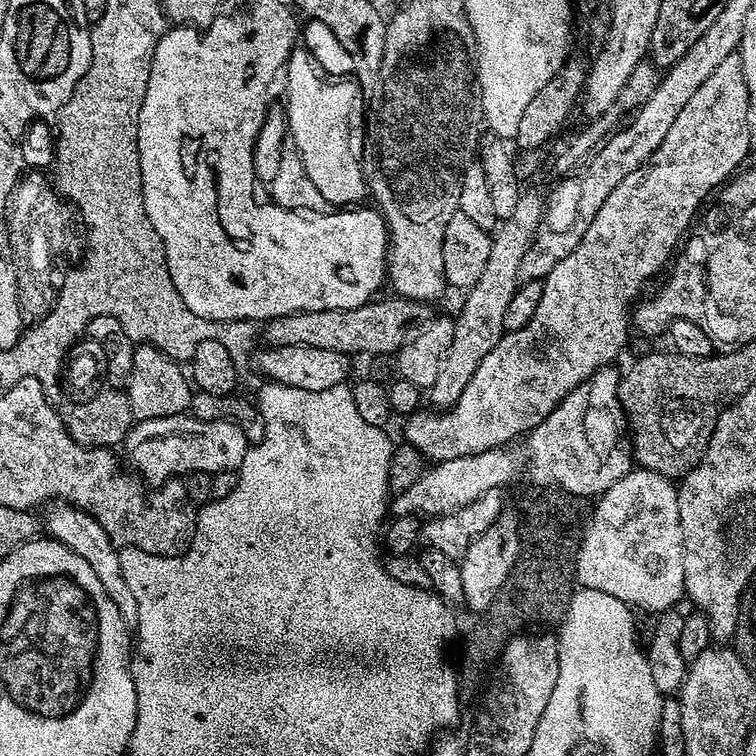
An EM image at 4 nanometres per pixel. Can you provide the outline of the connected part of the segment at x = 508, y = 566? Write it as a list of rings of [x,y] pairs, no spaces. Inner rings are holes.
[[[511,510],[501,512],[500,516],[492,525],[487,528],[466,550],[464,556],[459,557],[460,573],[462,574],[462,594],[464,595],[463,603],[469,604],[476,611],[476,614],[483,614],[494,602],[494,598],[502,590],[502,586],[507,580],[513,579],[516,571],[516,560],[520,556],[522,547],[522,520],[519,515],[515,516]]]

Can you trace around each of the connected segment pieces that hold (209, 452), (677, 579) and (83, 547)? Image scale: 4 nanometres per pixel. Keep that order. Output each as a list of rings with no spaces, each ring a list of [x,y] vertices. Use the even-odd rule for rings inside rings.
[[[189,413],[137,421],[124,441],[126,454],[141,473],[138,474],[152,484],[161,484],[173,476],[185,476],[192,471],[205,471],[212,475],[237,471],[249,447],[245,432],[236,423],[199,420]]]
[[[637,467],[627,472],[621,480],[599,497],[600,504],[591,509],[590,516],[596,520],[596,528],[590,524],[580,543],[580,553],[576,559],[575,583],[582,588],[602,590],[633,609],[645,608],[653,614],[665,613],[675,609],[684,591],[684,549],[680,546],[668,548],[667,540],[680,539],[680,519],[678,518],[678,488],[669,477],[651,472],[648,468]],[[604,540],[620,540],[620,544],[604,544]]]
[[[56,502],[47,509],[48,517],[42,520],[43,527],[48,527],[47,535],[53,540],[60,540],[62,546],[74,550],[78,558],[86,558],[90,566],[94,566],[94,574],[98,582],[102,582],[102,587],[106,589],[106,594],[114,606],[118,606],[118,614],[122,614],[122,622],[126,622],[129,630],[135,630],[138,626],[138,602],[134,598],[134,593],[130,590],[126,578],[122,578],[122,562],[117,545],[106,534],[106,530],[96,521],[96,517],[90,512],[72,507],[71,504]]]

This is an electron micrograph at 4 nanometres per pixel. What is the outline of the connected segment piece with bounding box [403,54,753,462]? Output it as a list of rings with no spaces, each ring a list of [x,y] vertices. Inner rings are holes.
[[[733,54],[723,60],[722,66],[718,66],[702,86],[698,86],[690,102],[678,110],[678,118],[674,118],[662,146],[658,146],[658,150],[654,150],[652,157],[638,166],[634,174],[622,178],[610,198],[602,202],[602,210],[594,214],[594,222],[590,222],[590,230],[582,234],[582,242],[578,242],[578,246],[574,246],[574,250],[570,250],[570,254],[566,254],[566,258],[562,258],[562,262],[558,262],[558,266],[544,277],[542,302],[538,302],[538,310],[534,310],[534,318],[530,318],[522,330],[505,332],[498,346],[482,358],[478,370],[474,370],[474,378],[466,382],[466,390],[462,390],[458,402],[450,408],[432,412],[421,410],[407,417],[403,421],[406,443],[418,449],[428,462],[466,458],[470,454],[482,454],[486,450],[511,445],[511,440],[520,435],[521,439],[537,428],[564,401],[566,394],[586,382],[586,378],[600,368],[609,367],[612,359],[628,344],[630,313],[644,283],[664,263],[667,265],[673,259],[674,249],[705,207],[704,199],[731,180],[745,163],[743,160],[753,147],[747,114],[748,91],[742,62],[739,55]]]

